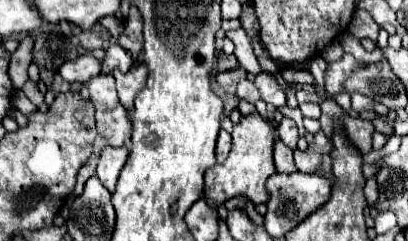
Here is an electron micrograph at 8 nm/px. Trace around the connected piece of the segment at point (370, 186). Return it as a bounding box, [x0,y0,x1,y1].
[363,176,379,218]

